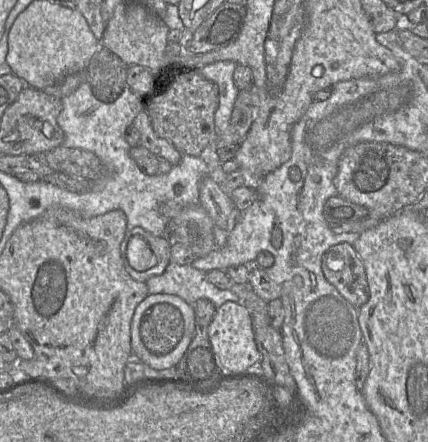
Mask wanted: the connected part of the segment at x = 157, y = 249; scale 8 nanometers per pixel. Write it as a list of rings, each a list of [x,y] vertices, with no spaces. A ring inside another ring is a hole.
[[[135,227],[131,231],[125,233],[125,237],[121,243],[121,258],[124,268],[129,275],[136,281],[147,282],[150,277],[161,275],[170,263],[170,249],[172,241],[167,236],[155,236],[147,232],[141,227]],[[131,236],[140,236],[148,245],[152,255],[155,256],[155,265],[143,271],[133,269],[126,258],[127,242]]]

